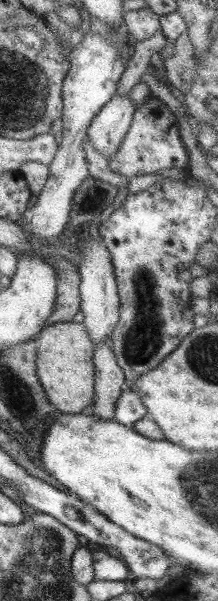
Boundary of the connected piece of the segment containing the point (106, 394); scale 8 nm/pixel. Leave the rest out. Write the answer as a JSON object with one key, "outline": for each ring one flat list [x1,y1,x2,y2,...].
{"outline":[[107,338,94,348,95,382,93,415,99,419,115,420,115,406,125,388,123,370,117,365,112,341]]}

